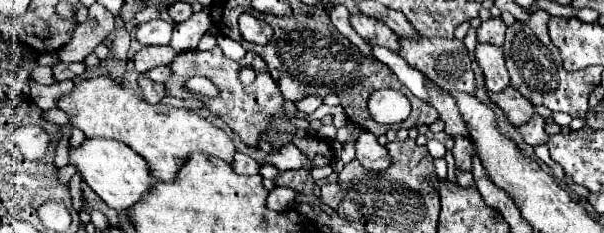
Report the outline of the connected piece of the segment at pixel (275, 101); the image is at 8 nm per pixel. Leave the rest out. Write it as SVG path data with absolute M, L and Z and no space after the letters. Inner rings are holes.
M213 47L211 51L203 53L203 51L185 51L185 53L179 53L175 57L175 61L171 63L171 69L173 69L173 79L169 79L169 83L165 83L165 93L169 97L175 97L179 99L188 99L192 97L191 93L183 89L183 81L189 79L189 77L209 77L219 89L221 89L221 95L217 99L203 100L205 107L221 117L237 135L239 139L249 145L249 147L259 147L259 141L261 141L261 135L267 133L267 129L273 125L273 121L279 121L279 119L285 119L287 113L285 113L285 99L281 97L279 89L277 89L277 83L273 81L273 77L269 77L269 71L265 69L265 61L261 61L259 55L255 53L247 53L243 59L239 61L233 61L229 59L221 47ZM243 65L251 65L255 71L257 71L257 79L245 87L239 83L237 79L237 71L243 67Z

